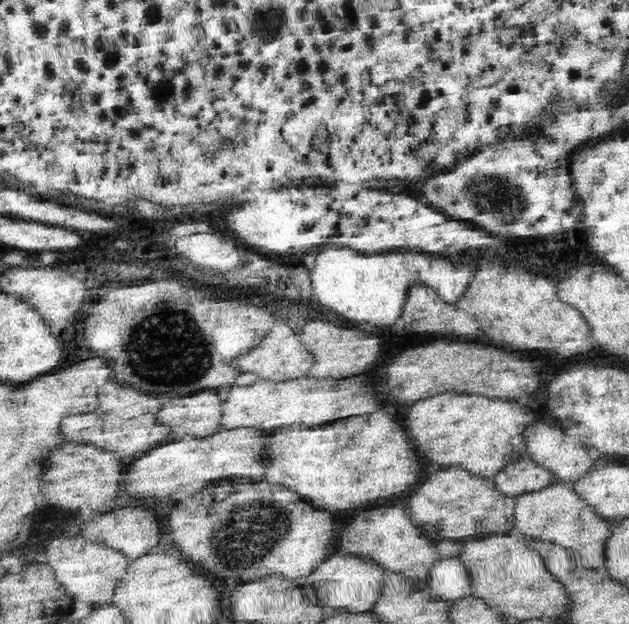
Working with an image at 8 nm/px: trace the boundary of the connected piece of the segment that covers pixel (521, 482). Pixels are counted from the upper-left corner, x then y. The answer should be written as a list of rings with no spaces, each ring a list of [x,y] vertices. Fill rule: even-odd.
[[[528,458],[522,460],[514,460],[508,466],[504,466],[494,478],[494,488],[500,496],[524,496],[524,494],[532,494],[532,492],[540,492],[548,486],[552,486],[552,476],[546,468],[534,464]]]

